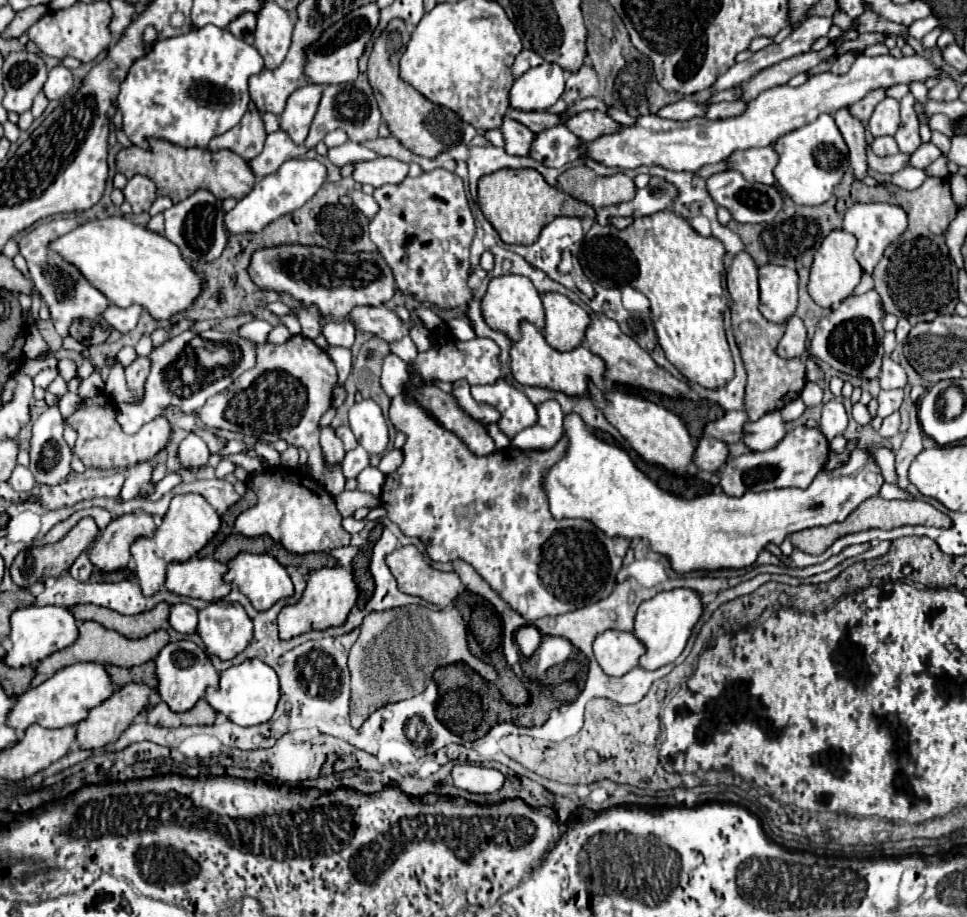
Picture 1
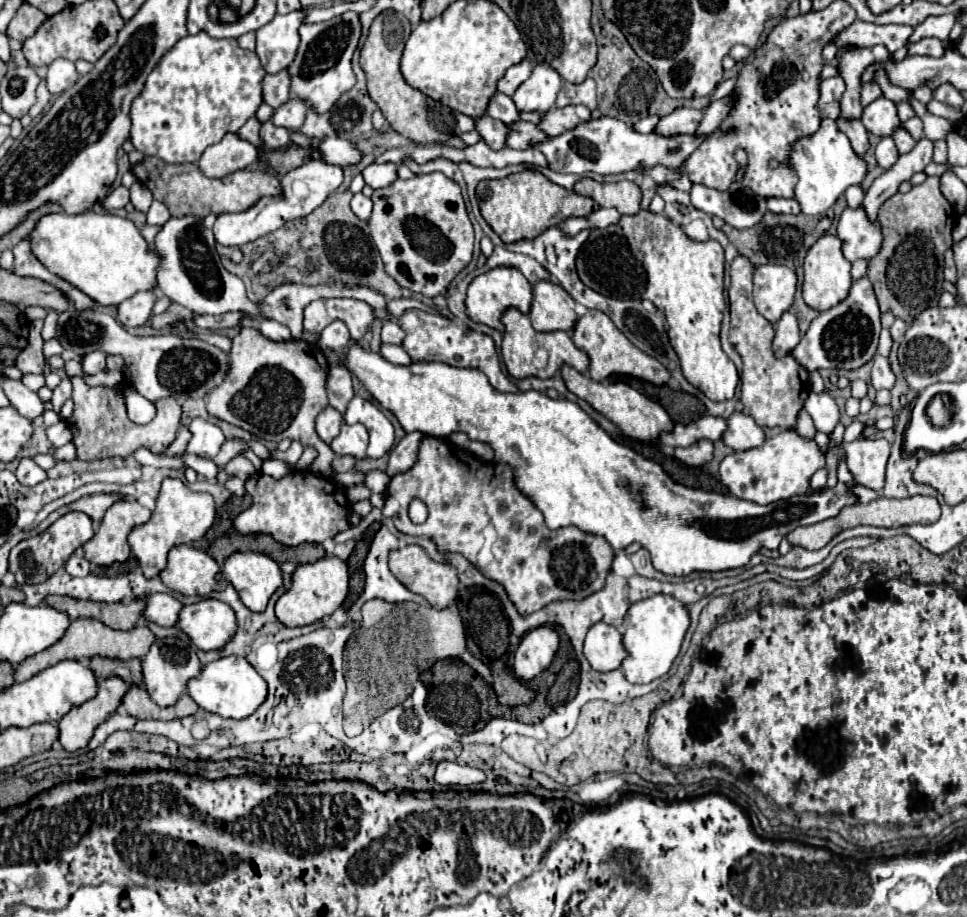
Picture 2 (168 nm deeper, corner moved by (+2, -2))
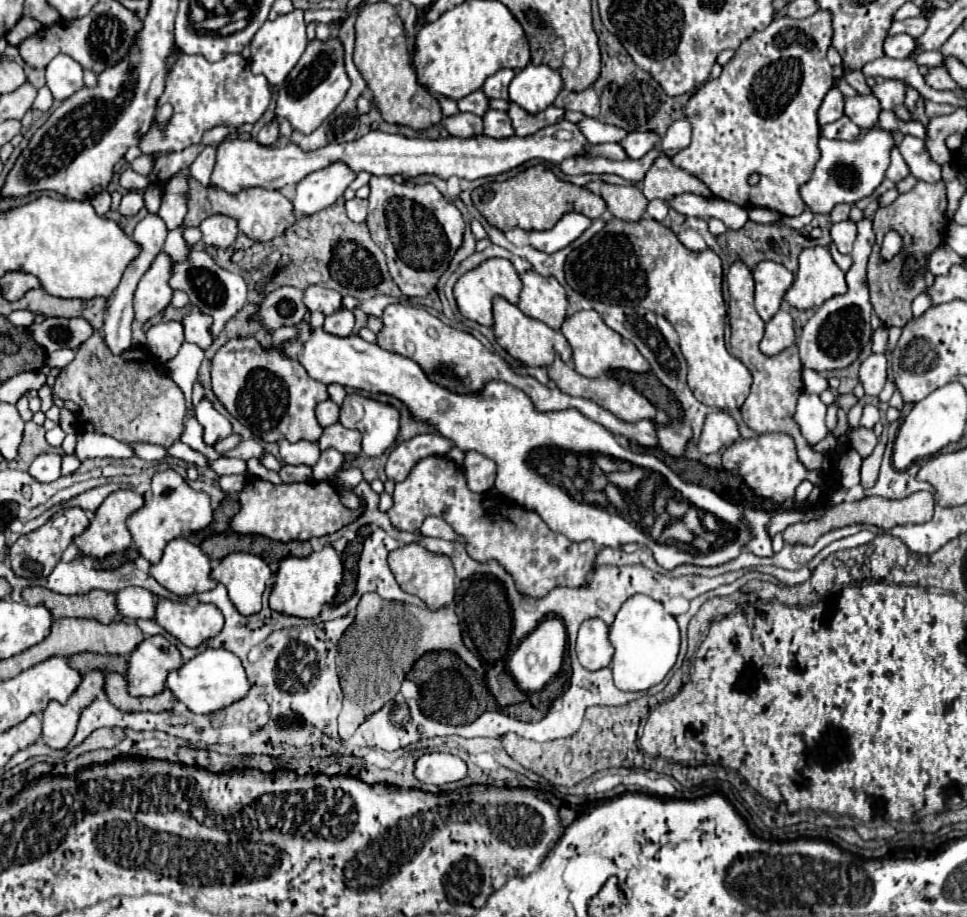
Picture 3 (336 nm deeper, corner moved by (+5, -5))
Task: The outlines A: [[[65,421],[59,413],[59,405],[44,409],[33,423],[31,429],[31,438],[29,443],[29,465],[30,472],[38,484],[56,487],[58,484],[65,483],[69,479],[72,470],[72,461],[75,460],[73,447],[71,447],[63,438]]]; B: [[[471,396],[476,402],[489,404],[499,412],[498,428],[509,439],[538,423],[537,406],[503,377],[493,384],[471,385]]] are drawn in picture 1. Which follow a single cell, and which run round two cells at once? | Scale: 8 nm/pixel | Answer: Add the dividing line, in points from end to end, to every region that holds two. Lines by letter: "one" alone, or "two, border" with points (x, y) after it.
A: one
B: one

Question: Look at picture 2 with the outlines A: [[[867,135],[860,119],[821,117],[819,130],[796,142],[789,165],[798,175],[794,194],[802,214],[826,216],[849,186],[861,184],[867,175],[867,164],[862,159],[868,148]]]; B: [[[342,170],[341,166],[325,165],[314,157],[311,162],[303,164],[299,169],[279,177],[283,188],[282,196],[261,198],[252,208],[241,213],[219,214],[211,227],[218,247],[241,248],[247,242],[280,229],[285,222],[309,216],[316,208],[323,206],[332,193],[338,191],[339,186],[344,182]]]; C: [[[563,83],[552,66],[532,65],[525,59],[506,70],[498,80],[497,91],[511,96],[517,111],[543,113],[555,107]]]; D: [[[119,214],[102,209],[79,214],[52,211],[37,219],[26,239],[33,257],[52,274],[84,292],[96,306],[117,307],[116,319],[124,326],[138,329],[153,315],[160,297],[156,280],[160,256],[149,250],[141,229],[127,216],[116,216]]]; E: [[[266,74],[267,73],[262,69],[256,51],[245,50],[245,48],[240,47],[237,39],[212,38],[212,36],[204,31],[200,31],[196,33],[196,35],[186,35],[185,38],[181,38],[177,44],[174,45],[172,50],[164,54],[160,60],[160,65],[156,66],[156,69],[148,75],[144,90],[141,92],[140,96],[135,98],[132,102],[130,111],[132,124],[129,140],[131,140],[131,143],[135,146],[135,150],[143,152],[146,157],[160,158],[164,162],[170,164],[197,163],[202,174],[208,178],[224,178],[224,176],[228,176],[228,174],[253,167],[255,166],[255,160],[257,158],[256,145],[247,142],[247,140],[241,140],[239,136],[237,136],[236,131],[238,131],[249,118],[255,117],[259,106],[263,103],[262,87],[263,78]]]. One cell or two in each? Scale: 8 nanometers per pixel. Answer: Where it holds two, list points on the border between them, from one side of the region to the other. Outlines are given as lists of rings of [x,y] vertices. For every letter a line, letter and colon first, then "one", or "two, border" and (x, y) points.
A: two, border (835, 120), (836, 127), (847, 138), (851, 147), (862, 156)
B: one
C: two, border (533, 65), (528, 76), (511, 96)
D: two, border (156, 287), (152, 286), (148, 289), (136, 291), (124, 299), (117, 307)
E: two, border (235, 133), (226, 133), (216, 143), (212, 143), (199, 156), (197, 163)

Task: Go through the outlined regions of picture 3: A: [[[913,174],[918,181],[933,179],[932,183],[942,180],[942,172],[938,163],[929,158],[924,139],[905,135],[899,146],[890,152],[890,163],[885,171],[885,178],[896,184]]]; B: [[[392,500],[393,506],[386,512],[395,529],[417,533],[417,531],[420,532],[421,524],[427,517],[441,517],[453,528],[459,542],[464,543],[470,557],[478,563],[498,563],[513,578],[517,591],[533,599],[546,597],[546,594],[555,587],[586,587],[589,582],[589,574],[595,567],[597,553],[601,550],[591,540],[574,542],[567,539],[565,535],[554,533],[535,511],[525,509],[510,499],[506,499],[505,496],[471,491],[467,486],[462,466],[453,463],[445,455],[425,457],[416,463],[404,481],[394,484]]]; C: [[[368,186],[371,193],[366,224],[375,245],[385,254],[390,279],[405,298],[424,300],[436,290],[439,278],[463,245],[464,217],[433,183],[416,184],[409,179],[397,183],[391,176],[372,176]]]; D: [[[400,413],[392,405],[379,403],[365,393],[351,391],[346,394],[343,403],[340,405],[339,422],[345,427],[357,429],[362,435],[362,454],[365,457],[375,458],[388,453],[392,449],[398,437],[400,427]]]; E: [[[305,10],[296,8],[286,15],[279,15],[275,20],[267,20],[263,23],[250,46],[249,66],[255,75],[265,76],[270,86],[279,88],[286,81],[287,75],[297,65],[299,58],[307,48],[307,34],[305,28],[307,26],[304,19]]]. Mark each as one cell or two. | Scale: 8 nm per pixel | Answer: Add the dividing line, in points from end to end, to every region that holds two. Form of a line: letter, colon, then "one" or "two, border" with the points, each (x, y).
A: two, border (898, 146), (898, 151), (910, 173)
B: one
C: one
D: one
E: one

